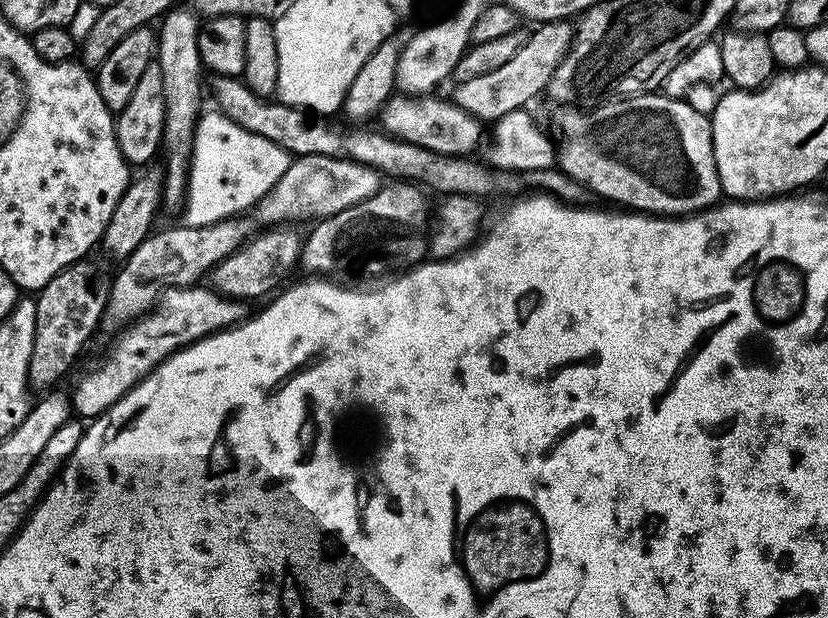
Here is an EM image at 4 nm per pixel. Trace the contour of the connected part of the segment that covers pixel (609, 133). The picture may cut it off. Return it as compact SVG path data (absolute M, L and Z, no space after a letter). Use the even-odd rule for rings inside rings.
M628 94L623 98L605 99L591 110L569 112L572 113L564 120L564 137L558 140L558 168L570 179L577 180L591 195L593 192L604 200L613 200L616 203L613 205L628 210L677 218L702 212L721 199L718 168L714 166L711 119L694 110L684 98Z

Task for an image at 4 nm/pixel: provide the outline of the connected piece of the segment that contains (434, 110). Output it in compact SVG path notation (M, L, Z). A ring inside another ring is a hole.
M394 94L380 109L378 113L379 127L389 136L395 136L397 140L405 140L407 144L422 146L431 152L437 152L439 156L467 157L480 144L481 121L472 116L466 110L462 110L451 99L439 100L439 95L410 96L407 94Z

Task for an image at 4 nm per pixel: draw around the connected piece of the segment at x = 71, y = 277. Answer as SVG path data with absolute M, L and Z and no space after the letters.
M85 258L63 268L40 289L35 297L37 326L34 328L33 353L30 355L28 372L28 386L33 393L44 394L55 389L52 387L87 346L92 331L101 327L109 287L109 273L104 273L92 258Z

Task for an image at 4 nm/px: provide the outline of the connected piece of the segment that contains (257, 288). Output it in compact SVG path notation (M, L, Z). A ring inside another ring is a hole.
M268 226L257 231L241 248L234 250L234 254L222 258L222 262L213 266L210 273L211 290L230 300L245 302L275 293L289 279L287 276L291 274L292 267L295 264L297 267L302 256L302 236L292 228L295 227Z

